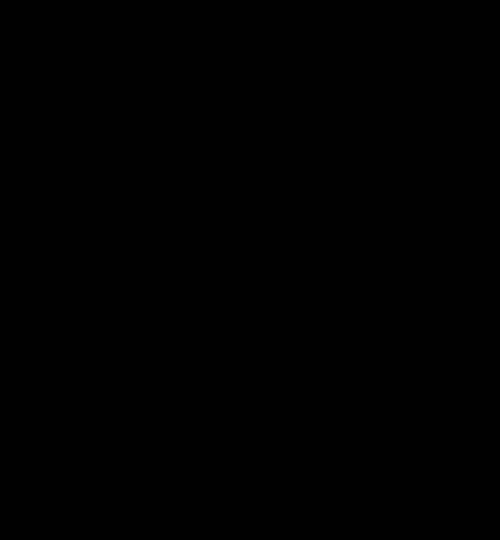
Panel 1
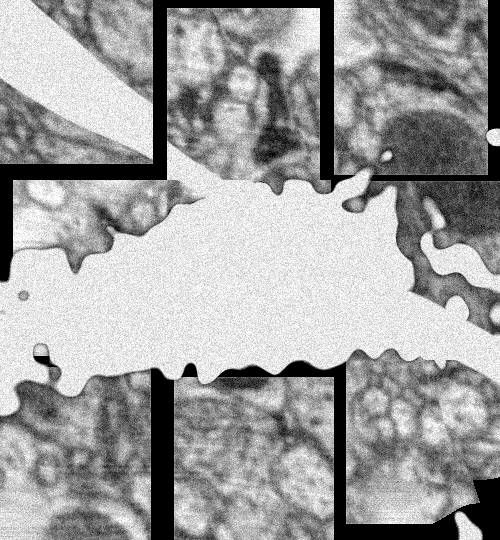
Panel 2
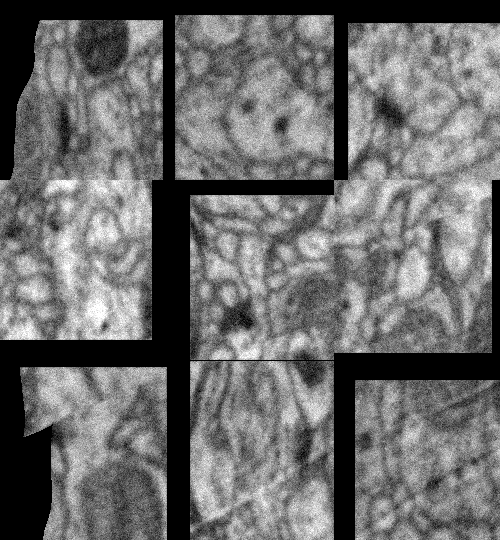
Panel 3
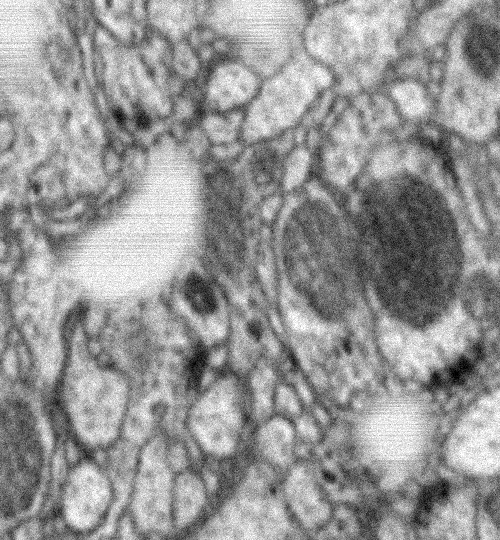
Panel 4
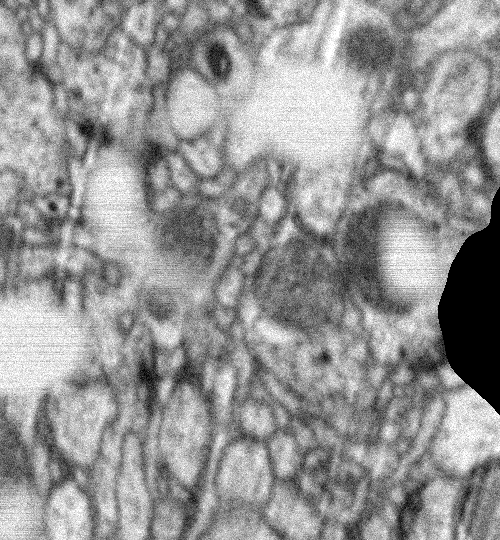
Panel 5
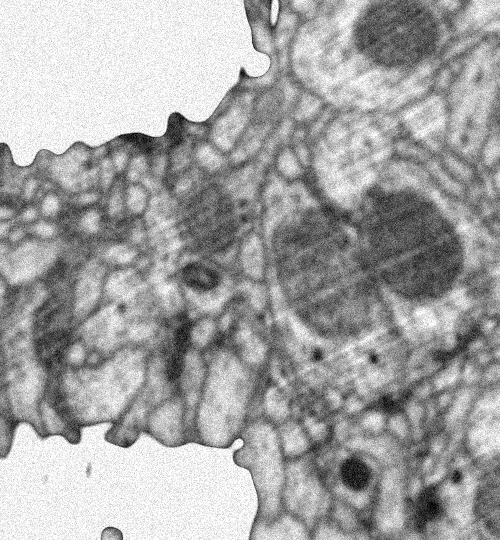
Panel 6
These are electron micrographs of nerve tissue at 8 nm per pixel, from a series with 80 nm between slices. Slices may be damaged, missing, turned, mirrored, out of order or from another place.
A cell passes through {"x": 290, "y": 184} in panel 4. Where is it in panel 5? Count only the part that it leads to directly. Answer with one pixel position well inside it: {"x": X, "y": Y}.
{"x": 272, "y": 210}

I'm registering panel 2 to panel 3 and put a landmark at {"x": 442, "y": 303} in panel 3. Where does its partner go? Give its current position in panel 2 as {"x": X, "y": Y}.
{"x": 349, "y": 160}

